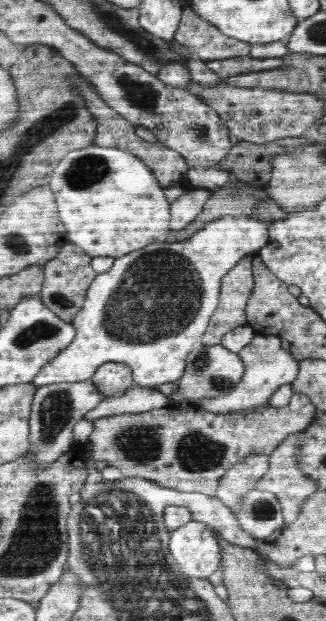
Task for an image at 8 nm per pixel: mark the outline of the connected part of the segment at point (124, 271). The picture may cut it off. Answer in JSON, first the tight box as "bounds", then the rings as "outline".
{"bounds":[31,216,270,388],"outline":[[[224,216],[224,218],[220,218],[220,220],[212,220],[212,222],[206,224],[200,232],[196,232],[196,234],[186,240],[170,242],[156,241],[145,248],[130,252],[130,254],[126,256],[120,256],[120,258],[115,260],[110,270],[102,272],[102,274],[97,274],[96,278],[90,283],[86,291],[85,302],[82,304],[82,308],[77,312],[77,316],[72,323],[74,329],[76,329],[74,340],[69,345],[66,345],[66,348],[63,348],[48,364],[45,364],[45,366],[41,368],[41,371],[38,372],[37,375],[34,375],[31,383],[38,388],[52,383],[82,382],[91,379],[92,376],[94,376],[95,370],[104,363],[127,364],[133,372],[135,385],[140,385],[141,387],[152,388],[160,384],[166,384],[166,382],[174,383],[176,380],[180,380],[186,368],[187,355],[203,342],[202,336],[206,333],[210,320],[218,306],[222,277],[231,268],[234,268],[244,256],[259,252],[269,244],[269,226],[270,224],[252,219],[251,217]]]}

